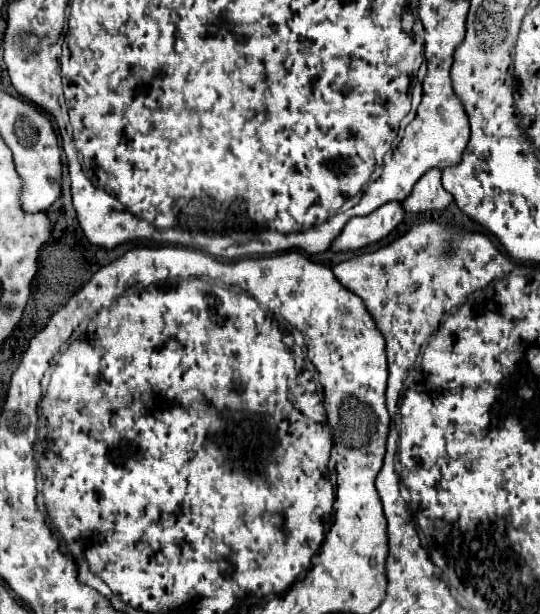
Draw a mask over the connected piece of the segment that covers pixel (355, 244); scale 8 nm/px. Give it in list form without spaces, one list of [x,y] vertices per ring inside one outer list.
[[[390,202],[390,206],[378,208],[374,214],[352,218],[338,234],[336,242],[332,242],[330,250],[350,252],[350,250],[360,250],[368,244],[374,244],[384,236],[388,236],[400,224],[402,216],[404,216],[402,206],[396,202]]]

